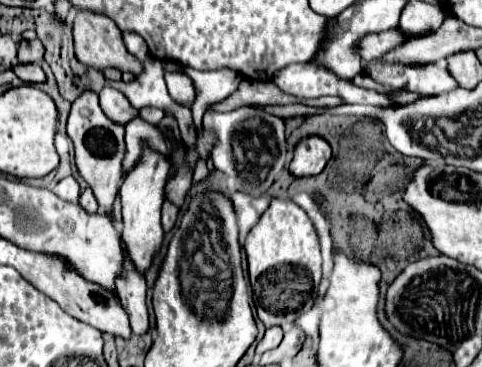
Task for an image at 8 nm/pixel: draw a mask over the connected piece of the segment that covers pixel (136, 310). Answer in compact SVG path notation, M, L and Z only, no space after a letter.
M128 254L124 258L124 280L120 280L118 298L128 312L132 332L142 336L148 332L148 308L146 308L146 282L142 276L136 276L136 268L132 268L132 262L128 260Z

